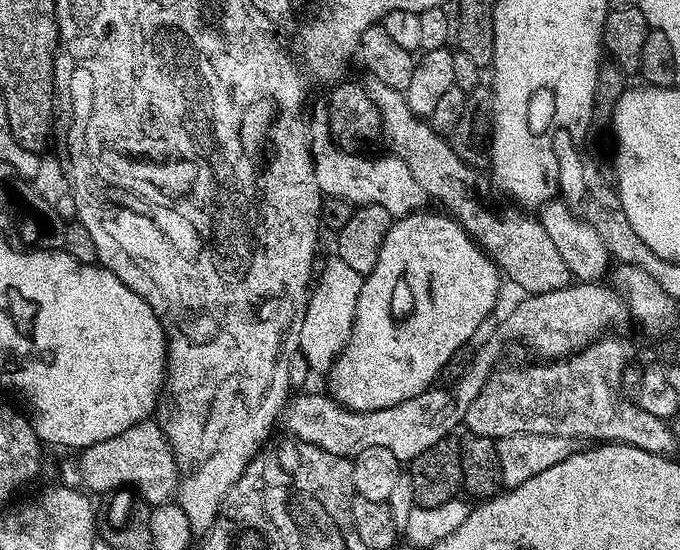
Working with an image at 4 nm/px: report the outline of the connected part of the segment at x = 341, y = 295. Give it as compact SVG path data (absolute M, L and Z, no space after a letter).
M331 258L324 264L324 269L319 269L314 287L311 289L306 314L302 318L300 331L300 347L311 371L318 374L327 374L332 369L332 363L346 346L352 333L354 310L358 306L358 294L362 294L364 276L358 271L346 266L338 258Z

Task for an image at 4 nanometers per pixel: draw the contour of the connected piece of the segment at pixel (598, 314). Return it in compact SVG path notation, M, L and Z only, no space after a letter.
M573 282L567 288L525 295L525 300L504 320L505 338L521 340L544 362L580 352L609 331L608 323L626 314L621 293L601 286L598 282Z

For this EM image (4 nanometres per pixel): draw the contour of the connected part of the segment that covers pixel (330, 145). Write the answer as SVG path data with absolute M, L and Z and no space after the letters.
M327 123L312 124L310 128L310 147L314 178L324 196L337 196L346 199L353 206L377 204L394 218L408 216L425 207L426 197L422 186L414 179L414 174L406 170L406 162L396 156L383 154L377 160L368 154L343 152L332 140Z

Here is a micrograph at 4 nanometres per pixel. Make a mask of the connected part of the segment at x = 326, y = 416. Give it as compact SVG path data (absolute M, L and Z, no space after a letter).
M484 344L477 356L471 357L467 370L460 380L455 381L456 396L441 386L433 386L427 392L418 394L398 406L390 406L386 410L370 410L369 412L352 412L333 400L331 395L319 396L316 392L305 391L296 394L284 405L282 424L292 431L291 435L302 442L310 442L322 450L330 450L332 454L355 458L362 450L370 446L382 446L394 454L401 462L411 462L422 454L434 442L449 439L456 427L461 427L466 410L470 410L470 402L478 398L482 386L486 386L489 376L497 367L500 348L496 344Z

